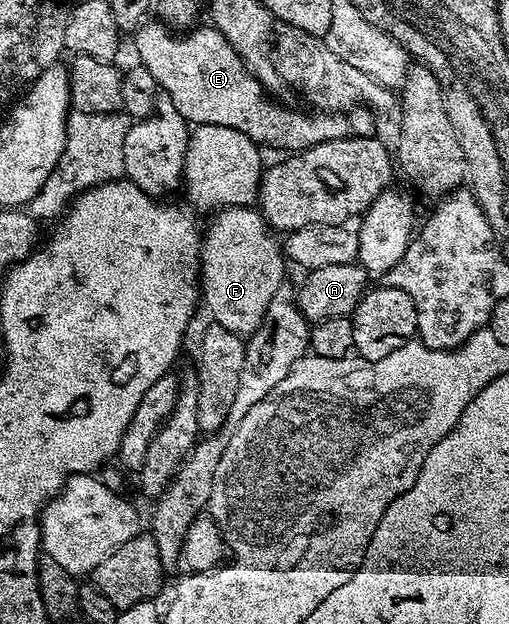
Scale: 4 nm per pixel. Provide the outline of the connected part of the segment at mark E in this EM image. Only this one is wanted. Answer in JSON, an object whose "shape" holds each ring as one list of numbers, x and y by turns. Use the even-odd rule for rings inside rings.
{"shape":[[159,21,144,25,134,35,139,62,150,69,159,90,189,125,226,125,238,129,238,133,246,133,257,145,269,143,272,147,285,147,288,153,305,151,322,141,349,138,350,132,356,137,368,137,375,132,372,131,376,127,373,112,364,105,352,108,347,114,307,115,268,99,265,84,244,64,234,45,211,25,197,26,179,37,174,37],[348,127,352,131,348,131]]}

